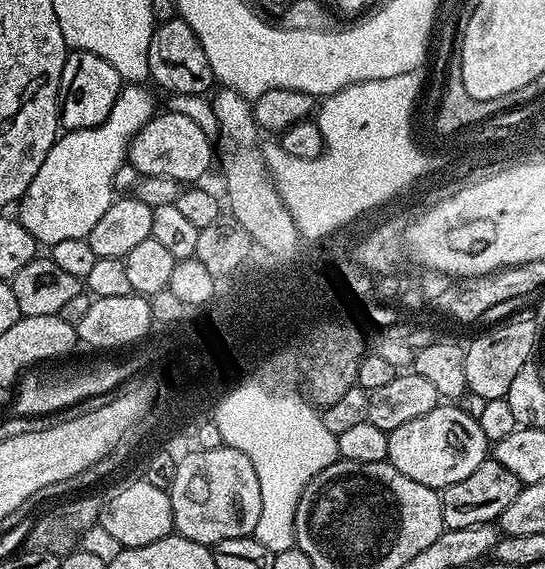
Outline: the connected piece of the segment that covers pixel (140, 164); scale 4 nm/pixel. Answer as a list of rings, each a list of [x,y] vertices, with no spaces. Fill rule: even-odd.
[[[170,110],[162,112],[152,116],[149,123],[143,126],[131,139],[131,145],[127,148],[127,160],[136,169],[139,176],[162,174],[165,178],[179,181],[180,185],[183,186],[191,186],[202,181],[199,179],[206,174],[211,166],[211,146],[213,150],[213,142],[207,138],[204,125],[193,122],[193,118],[189,118],[185,114],[177,114]]]

